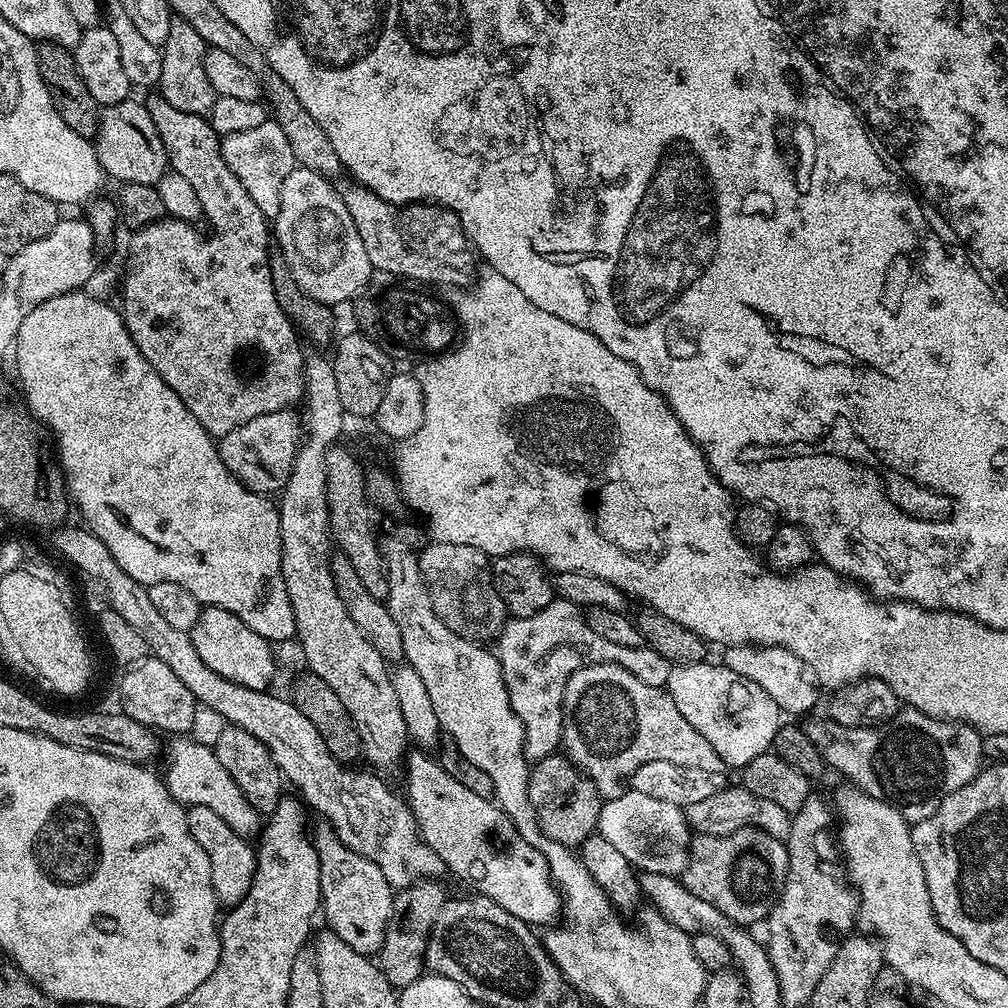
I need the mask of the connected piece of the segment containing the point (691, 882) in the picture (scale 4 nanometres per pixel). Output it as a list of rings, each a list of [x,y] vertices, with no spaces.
[[[743,828],[725,836],[693,835],[688,846],[688,865],[682,879],[690,894],[698,894],[698,898],[722,910],[726,918],[736,924],[753,926],[759,920],[761,923],[772,911],[787,873],[787,843],[760,828]]]

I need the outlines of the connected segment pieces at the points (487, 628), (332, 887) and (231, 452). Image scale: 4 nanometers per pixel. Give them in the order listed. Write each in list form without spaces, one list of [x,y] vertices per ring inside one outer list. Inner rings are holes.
[[[435,542],[428,544],[423,551],[419,551],[419,570],[422,571],[423,580],[427,584],[434,612],[438,614],[442,622],[446,623],[446,626],[450,627],[450,630],[460,637],[477,642],[488,642],[495,639],[503,631],[508,615],[505,603],[502,602],[501,596],[491,582],[490,558],[474,546],[459,545],[458,543],[437,544]]]
[[[320,822],[316,828],[316,836],[314,832],[314,843],[316,853],[318,854],[318,866],[320,867],[320,898],[322,901],[322,916],[329,920],[331,931],[338,934],[338,938],[342,938],[342,942],[346,942],[346,946],[350,946],[350,950],[358,950],[358,954],[369,958],[375,957],[380,951],[380,947],[384,944],[384,936],[388,933],[388,919],[390,918],[390,910],[392,909],[392,897],[394,889],[391,884],[386,882],[386,874],[382,874],[382,870],[378,870],[378,866],[374,866],[374,862],[370,862],[370,858],[362,858],[362,854],[354,854],[354,850],[350,850],[338,838],[338,834],[326,822]]]
[[[283,408],[262,414],[219,437],[220,457],[226,470],[245,488],[261,494],[276,494],[290,478],[296,451],[302,443],[302,420],[294,413],[292,408]]]

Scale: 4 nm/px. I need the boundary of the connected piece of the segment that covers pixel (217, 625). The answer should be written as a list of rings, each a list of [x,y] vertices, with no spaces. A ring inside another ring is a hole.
[[[205,607],[198,622],[194,622],[190,635],[194,650],[198,650],[202,662],[206,662],[206,666],[210,666],[214,674],[222,674],[222,678],[258,692],[273,687],[272,679],[276,676],[276,660],[272,657],[273,645],[254,634],[254,630],[250,630],[250,626],[242,622],[242,618],[221,608]]]

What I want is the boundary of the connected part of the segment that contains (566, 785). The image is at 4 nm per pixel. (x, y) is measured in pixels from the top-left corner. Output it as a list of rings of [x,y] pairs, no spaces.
[[[553,754],[537,760],[528,773],[528,797],[536,811],[536,822],[544,834],[554,842],[573,850],[590,838],[600,826],[602,797],[588,776],[575,768],[563,754]]]

